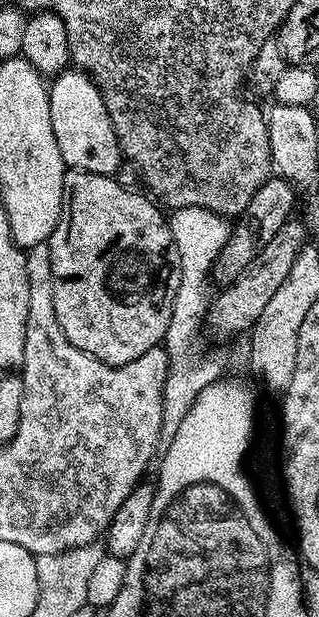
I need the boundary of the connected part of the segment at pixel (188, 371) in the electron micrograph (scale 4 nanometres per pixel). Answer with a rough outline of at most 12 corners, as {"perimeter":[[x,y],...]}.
{"perimeter":[[207,208],[170,212],[182,275],[163,340],[161,457],[201,391],[221,352],[199,349],[204,287],[230,237]]}

